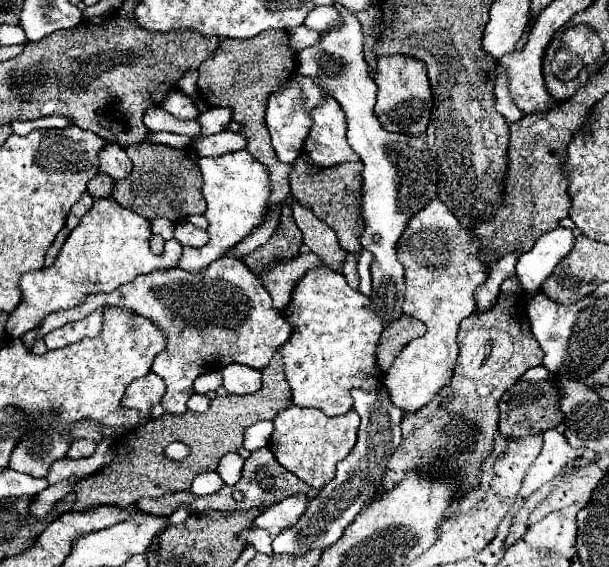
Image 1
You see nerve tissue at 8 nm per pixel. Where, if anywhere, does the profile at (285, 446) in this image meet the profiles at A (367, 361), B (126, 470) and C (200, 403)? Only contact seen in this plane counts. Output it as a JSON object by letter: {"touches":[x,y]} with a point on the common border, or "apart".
{"A":{"touches":[320,410]},"B":{"touches":[280,410]},"C":"apart"}

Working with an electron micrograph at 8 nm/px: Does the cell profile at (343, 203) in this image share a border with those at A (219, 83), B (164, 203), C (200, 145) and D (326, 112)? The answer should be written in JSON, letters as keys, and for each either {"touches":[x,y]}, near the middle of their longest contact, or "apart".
{"A":{"touches":[289,178]},"B":"apart","C":"apart","D":{"touches":[335,165]}}

